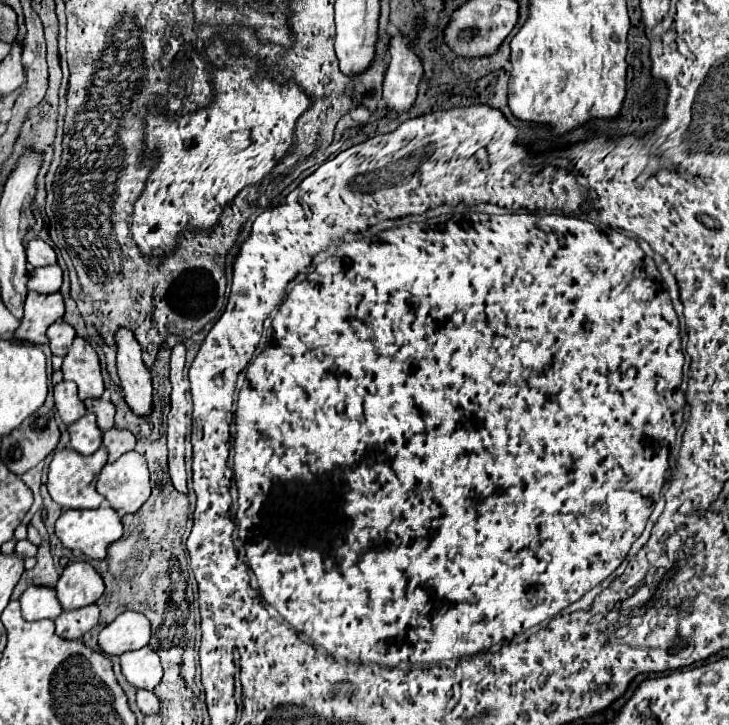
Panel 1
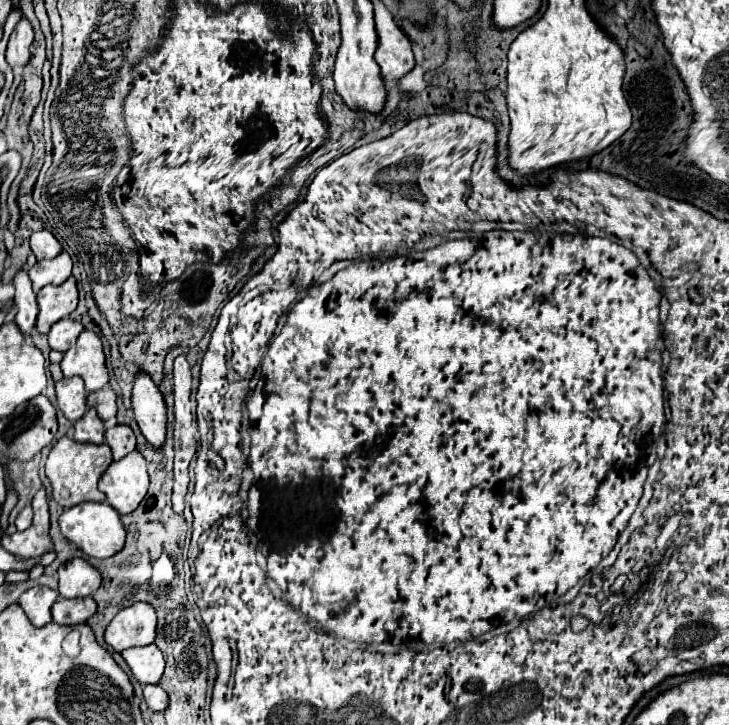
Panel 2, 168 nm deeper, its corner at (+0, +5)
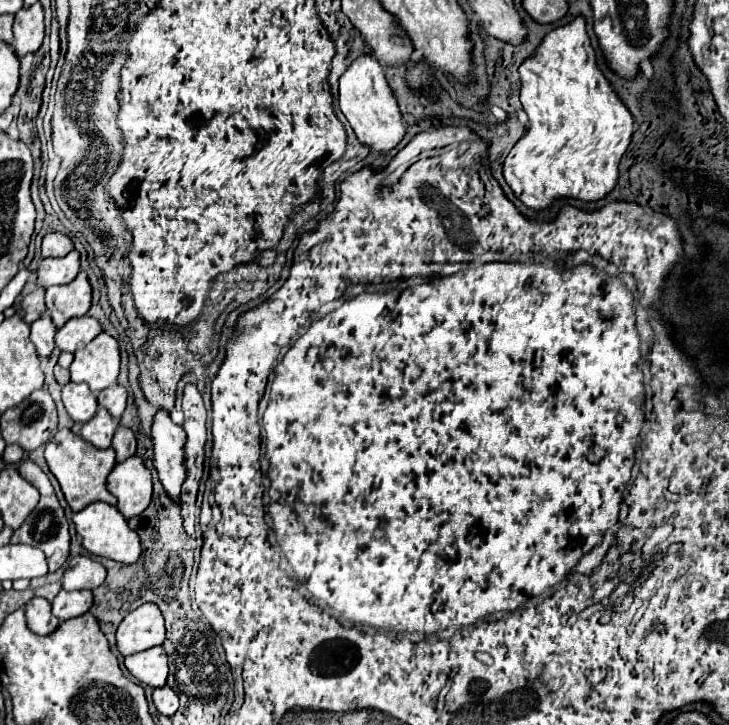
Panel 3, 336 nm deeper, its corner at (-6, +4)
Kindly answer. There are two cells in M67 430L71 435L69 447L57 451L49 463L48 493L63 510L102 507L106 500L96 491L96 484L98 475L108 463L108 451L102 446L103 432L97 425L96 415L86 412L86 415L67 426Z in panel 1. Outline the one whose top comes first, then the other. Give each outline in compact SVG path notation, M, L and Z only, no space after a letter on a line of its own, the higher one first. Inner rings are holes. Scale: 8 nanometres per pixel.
M86 412L86 415L67 426L67 430L71 435L69 447L81 455L89 456L102 447L103 432L93 413Z
M105 446L89 456L77 453L73 448L65 448L53 455L53 461L49 463L47 489L55 503L63 510L67 509L95 509L105 505L105 498L96 491L98 475L101 474L104 465L108 463L108 451Z

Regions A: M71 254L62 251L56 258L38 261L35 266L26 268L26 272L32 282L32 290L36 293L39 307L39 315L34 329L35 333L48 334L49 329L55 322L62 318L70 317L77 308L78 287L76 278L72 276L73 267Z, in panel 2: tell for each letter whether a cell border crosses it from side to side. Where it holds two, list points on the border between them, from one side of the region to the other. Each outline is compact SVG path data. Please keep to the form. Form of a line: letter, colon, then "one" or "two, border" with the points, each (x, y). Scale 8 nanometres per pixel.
A: two, border (71, 276), (57, 284), (48, 283), (36, 293)

